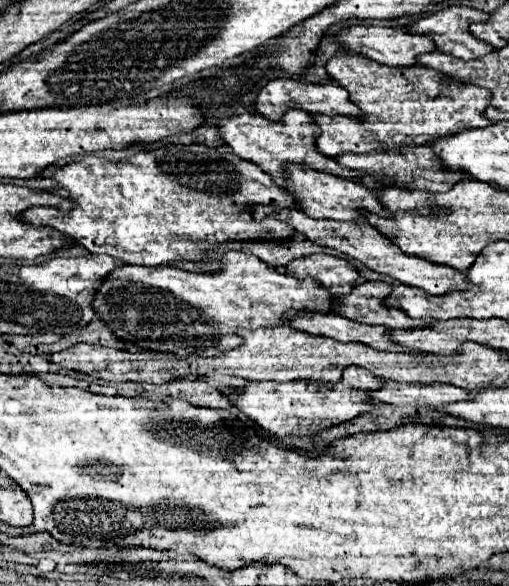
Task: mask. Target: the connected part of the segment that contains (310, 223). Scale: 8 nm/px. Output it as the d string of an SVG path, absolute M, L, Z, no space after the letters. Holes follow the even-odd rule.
M253 206L251 214L255 220L261 220L267 214L279 218L279 220L285 220L291 228L295 228L299 234L307 236L311 242L321 244L321 246L331 246L331 248L335 248L343 254L349 254L355 260L363 262L369 270L375 270L379 274L387 274L399 282L405 282L409 286L417 286L429 294L445 294L445 290L453 290L453 286L469 286L469 282L465 282L465 276L461 272L457 272L455 268L433 264L433 262L421 260L417 256L403 254L397 246L393 246L393 242L389 242L389 238L385 238L369 222L339 222L339 220L327 220L327 218L317 220L317 218L309 218L305 212L301 212L297 208L287 208L281 212L275 206ZM281 212L287 212L287 216Z

